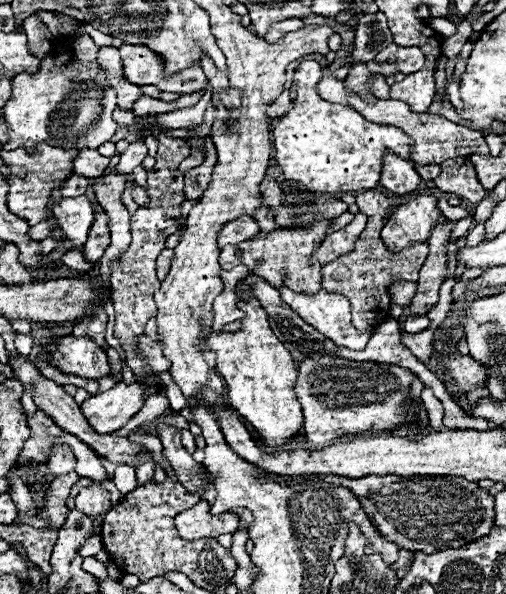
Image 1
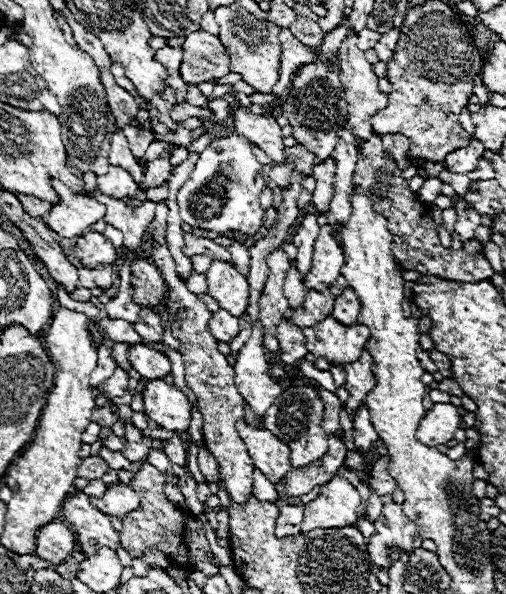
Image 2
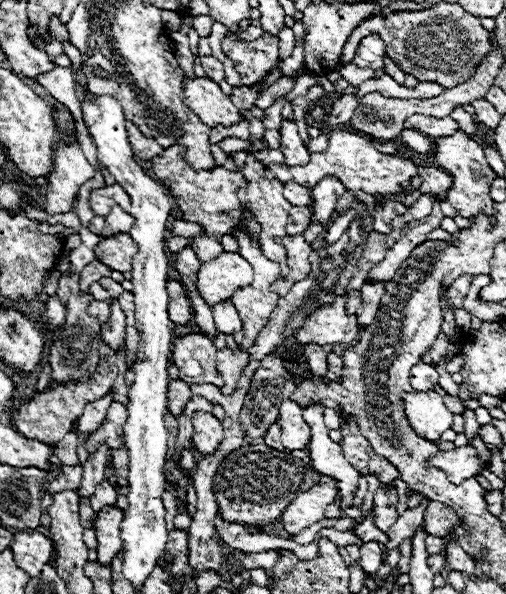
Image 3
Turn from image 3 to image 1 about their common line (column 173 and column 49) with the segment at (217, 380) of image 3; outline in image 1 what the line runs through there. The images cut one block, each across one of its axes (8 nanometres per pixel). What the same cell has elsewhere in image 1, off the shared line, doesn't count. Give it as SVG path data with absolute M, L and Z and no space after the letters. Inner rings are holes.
M62 336L58 346L48 346L48 354L48 362L64 374L94 380L110 376L110 360L106 352L90 338Z

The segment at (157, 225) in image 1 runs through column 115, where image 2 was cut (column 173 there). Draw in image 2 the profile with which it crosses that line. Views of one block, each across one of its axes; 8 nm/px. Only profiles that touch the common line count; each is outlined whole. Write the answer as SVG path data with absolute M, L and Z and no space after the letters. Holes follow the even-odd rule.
M160 202L156 208L156 218L152 220L152 224L148 228L148 234L152 236L152 242L154 242L154 246L152 246L154 264L160 268L160 272L168 284L168 298L166 298L164 306L166 308L184 306L188 310L188 320L184 320L180 326L176 324L172 330L174 336L180 340L178 352L184 358L186 384L190 386L190 390L198 398L196 402L198 402L200 412L204 416L204 444L212 452L216 462L220 464L220 476L226 480L228 494L234 502L244 504L246 498L250 496L252 484L254 484L254 480L252 480L252 470L254 470L252 458L248 454L244 440L236 432L236 420L244 418L244 398L236 390L234 368L226 362L226 356L218 350L218 340L208 330L208 320L212 318L212 314L196 298L196 294L186 290L184 282L176 274L174 260L166 248L166 216L168 216L168 208L164 202Z

